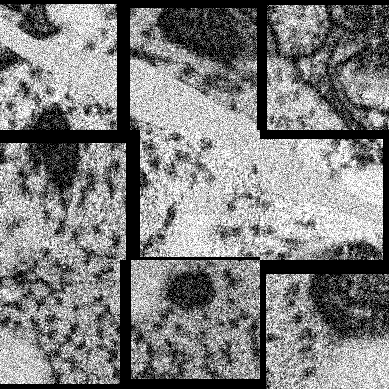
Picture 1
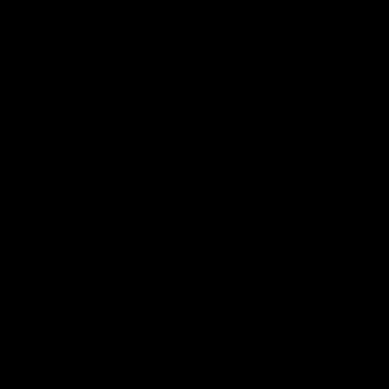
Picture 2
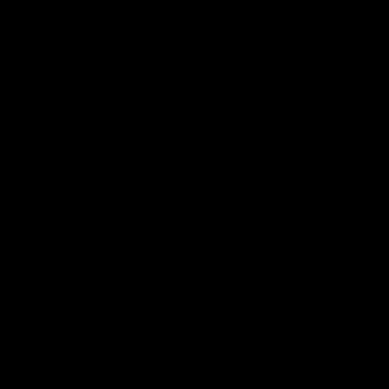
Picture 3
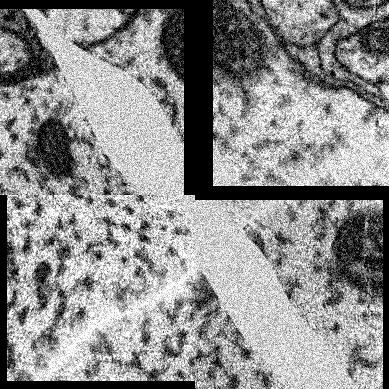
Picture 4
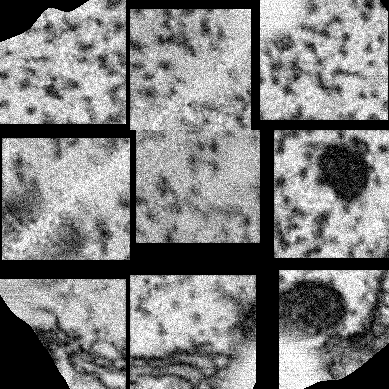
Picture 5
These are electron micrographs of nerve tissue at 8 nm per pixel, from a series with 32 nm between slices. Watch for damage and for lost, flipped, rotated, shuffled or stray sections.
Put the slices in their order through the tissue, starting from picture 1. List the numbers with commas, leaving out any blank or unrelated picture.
1, 5, 4

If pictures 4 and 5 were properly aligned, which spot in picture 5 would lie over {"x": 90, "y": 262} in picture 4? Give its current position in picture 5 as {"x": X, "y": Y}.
{"x": 240, "y": 89}

